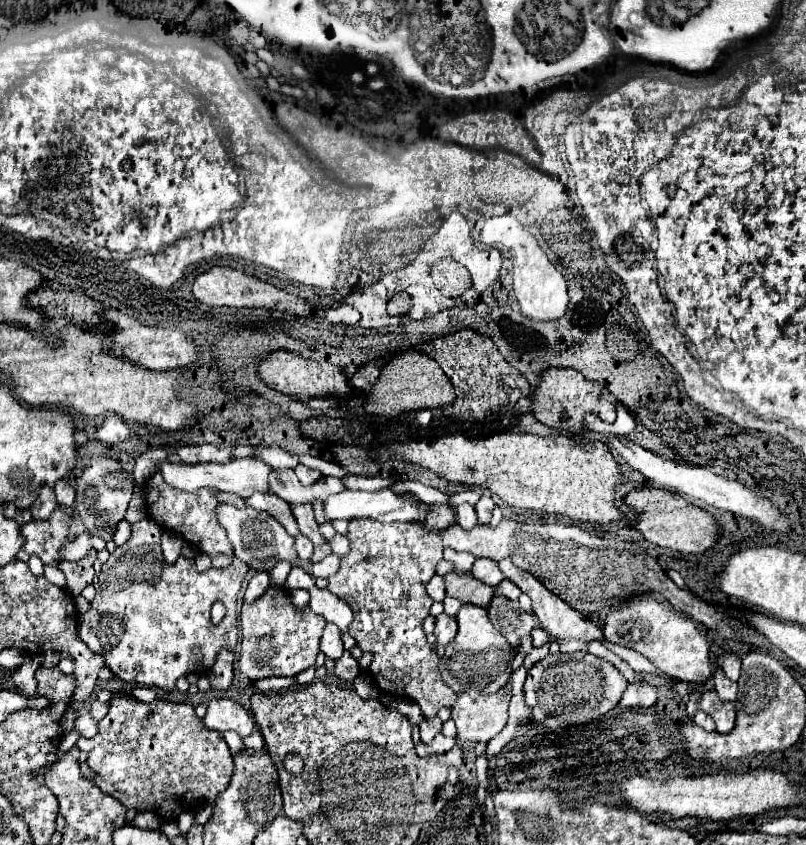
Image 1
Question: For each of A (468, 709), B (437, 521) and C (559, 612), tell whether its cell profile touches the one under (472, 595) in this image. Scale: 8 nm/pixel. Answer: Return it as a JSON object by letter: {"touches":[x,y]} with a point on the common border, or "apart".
{"A":"apart","B":"apart","C":"apart"}

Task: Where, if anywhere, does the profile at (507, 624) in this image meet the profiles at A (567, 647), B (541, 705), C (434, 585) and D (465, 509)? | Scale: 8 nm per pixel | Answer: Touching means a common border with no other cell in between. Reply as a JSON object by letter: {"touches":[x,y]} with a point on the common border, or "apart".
{"A":"apart","B":"apart","C":"apart","D":"apart"}

